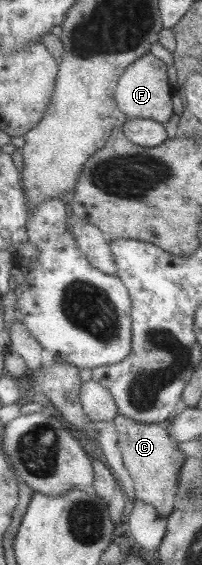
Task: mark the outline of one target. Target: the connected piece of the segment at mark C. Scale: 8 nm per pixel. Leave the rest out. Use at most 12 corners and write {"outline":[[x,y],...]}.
{"outline":[[169,420],[111,421],[134,498],[173,511],[186,455]]}

